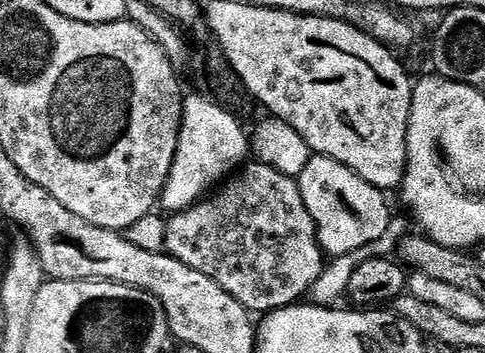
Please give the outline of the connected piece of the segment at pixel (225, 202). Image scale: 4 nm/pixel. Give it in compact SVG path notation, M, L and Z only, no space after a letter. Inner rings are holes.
M257 161L247 162L241 170L229 176L217 190L199 199L188 209L173 212L166 219L166 227L165 254L176 257L176 261L184 261L184 265L188 265L188 269L196 269L196 273L204 273L204 277L212 277L212 281L216 281L216 285L220 285L220 289L224 289L224 293L232 293L232 297L236 297L236 301L240 301L240 305L244 305L244 309L251 313L269 313L281 307L291 307L303 297L311 294L314 283L321 277L324 270L324 252L318 243L318 230L312 221L312 215L308 213L308 209L304 205L304 197L298 188L297 178L286 176L284 173L277 172L270 165Z

